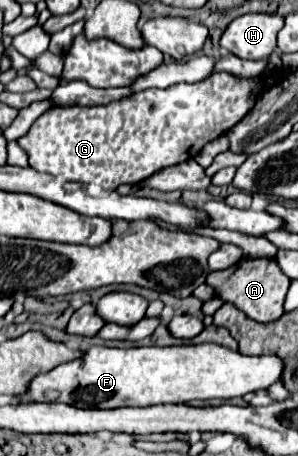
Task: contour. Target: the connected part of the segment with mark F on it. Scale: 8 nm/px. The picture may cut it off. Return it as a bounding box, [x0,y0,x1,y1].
[18,343,282,409]

